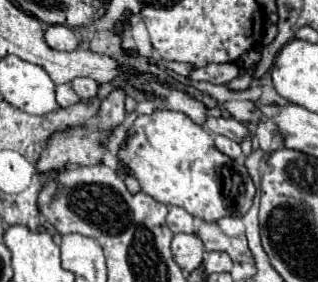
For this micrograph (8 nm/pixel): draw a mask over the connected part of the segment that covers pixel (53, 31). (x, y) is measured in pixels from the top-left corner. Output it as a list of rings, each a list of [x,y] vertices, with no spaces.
[[[49,26],[45,30],[45,40],[47,40],[47,44],[51,48],[55,48],[55,50],[69,50],[69,52],[75,50],[77,44],[79,44],[77,36],[67,26]]]

